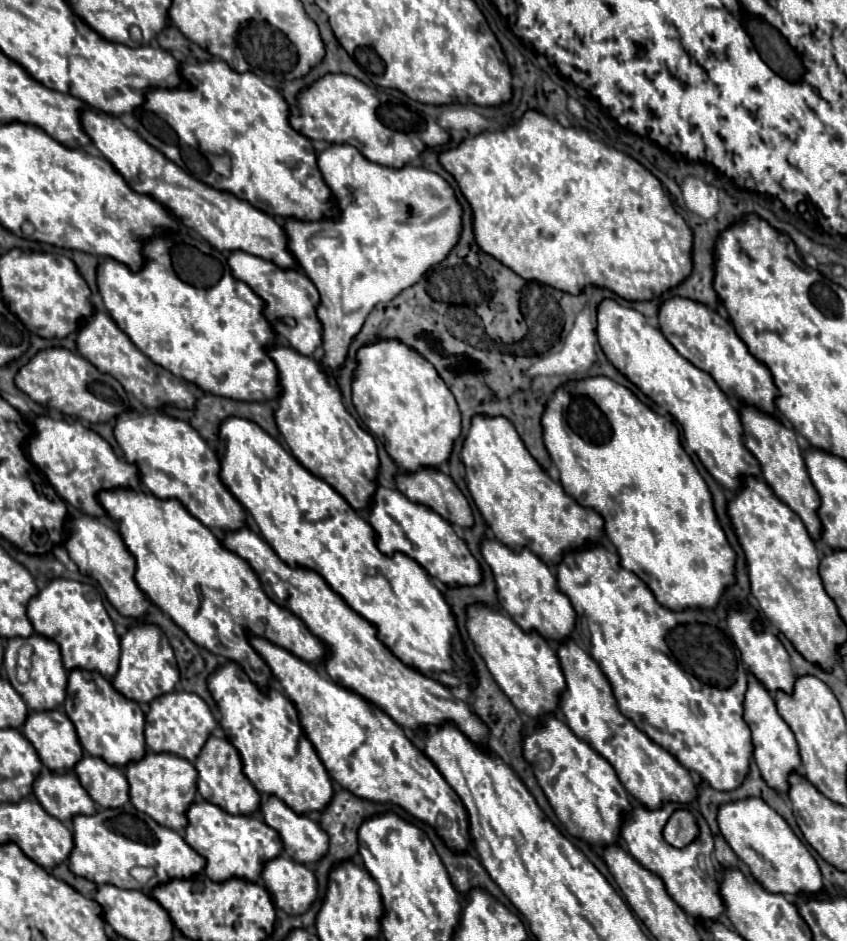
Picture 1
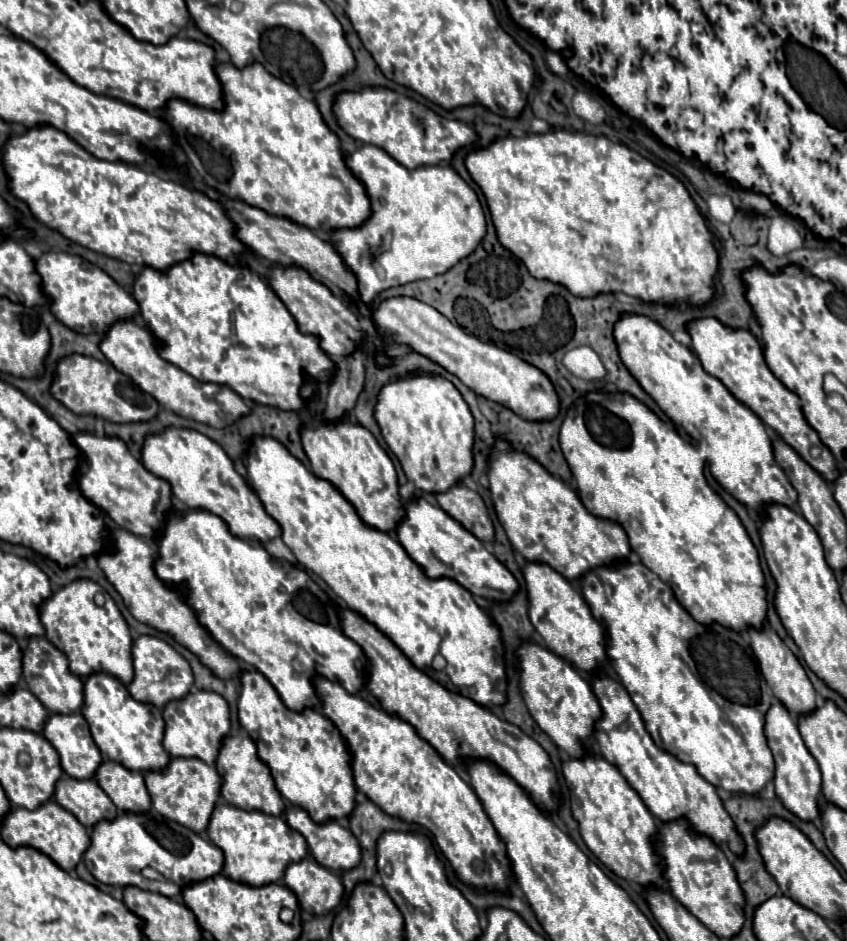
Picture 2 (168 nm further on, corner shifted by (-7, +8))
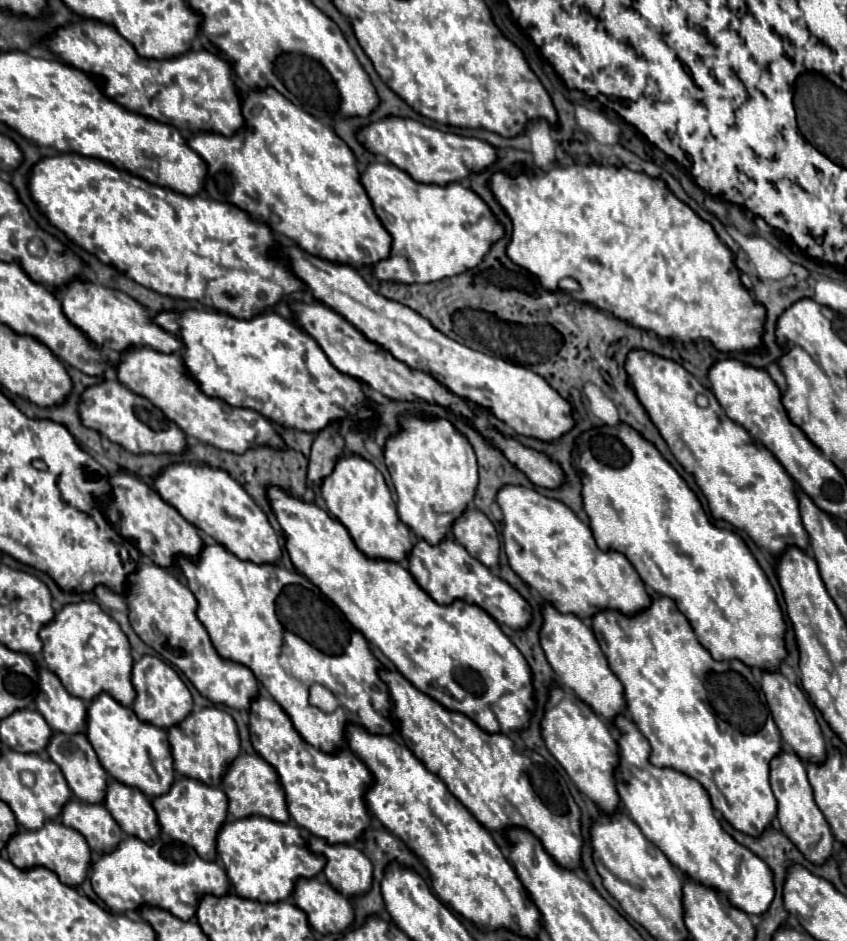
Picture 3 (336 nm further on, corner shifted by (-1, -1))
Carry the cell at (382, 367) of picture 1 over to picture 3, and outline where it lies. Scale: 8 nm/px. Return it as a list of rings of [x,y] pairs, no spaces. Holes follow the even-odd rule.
[[[414,415],[402,417],[402,431],[386,443],[386,467],[398,495],[398,517],[414,531],[414,535],[430,545],[442,543],[454,521],[466,511],[474,499],[478,485],[476,455],[446,419],[418,419]]]

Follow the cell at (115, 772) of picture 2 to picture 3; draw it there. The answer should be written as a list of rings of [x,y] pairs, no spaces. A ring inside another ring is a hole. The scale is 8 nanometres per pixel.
[[[112,781],[104,805],[126,835],[134,835],[146,843],[152,843],[160,835],[154,807],[150,807],[150,799],[136,787]]]

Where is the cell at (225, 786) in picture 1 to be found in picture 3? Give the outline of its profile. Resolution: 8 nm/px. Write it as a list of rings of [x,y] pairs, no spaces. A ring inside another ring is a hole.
[[[248,753],[238,755],[230,763],[230,767],[228,767],[228,771],[226,771],[220,787],[228,795],[230,815],[234,819],[262,815],[262,817],[268,817],[268,819],[280,821],[280,823],[288,823],[290,821],[290,813],[288,813],[288,807],[286,807],[284,789],[282,789],[280,781],[278,781],[278,773],[260,755],[248,755]]]

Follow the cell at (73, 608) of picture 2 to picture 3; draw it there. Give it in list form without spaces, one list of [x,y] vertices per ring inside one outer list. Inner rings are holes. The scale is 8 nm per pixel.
[[[94,601],[70,603],[62,607],[62,611],[56,613],[56,617],[40,631],[40,639],[44,643],[42,657],[48,671],[52,671],[74,697],[92,701],[100,693],[108,693],[124,707],[134,703],[136,695],[130,683],[134,659],[128,637]]]

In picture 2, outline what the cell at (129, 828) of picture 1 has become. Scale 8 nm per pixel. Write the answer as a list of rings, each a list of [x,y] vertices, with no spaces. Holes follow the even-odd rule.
[[[152,808],[148,812],[120,812],[112,820],[100,820],[92,828],[90,846],[84,852],[84,864],[92,876],[112,886],[138,886],[164,896],[176,896],[184,886],[206,880],[222,872],[224,854],[208,838],[192,832],[190,828],[172,822]],[[144,866],[162,872],[168,882],[148,880],[140,874]]]

